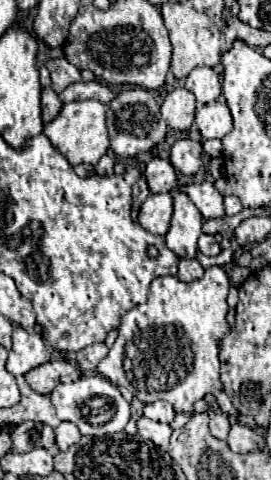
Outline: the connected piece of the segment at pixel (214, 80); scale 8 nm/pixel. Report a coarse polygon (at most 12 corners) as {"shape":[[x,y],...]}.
{"shape":[[196,67],[184,87],[198,103],[220,97],[222,85],[212,67]]}

